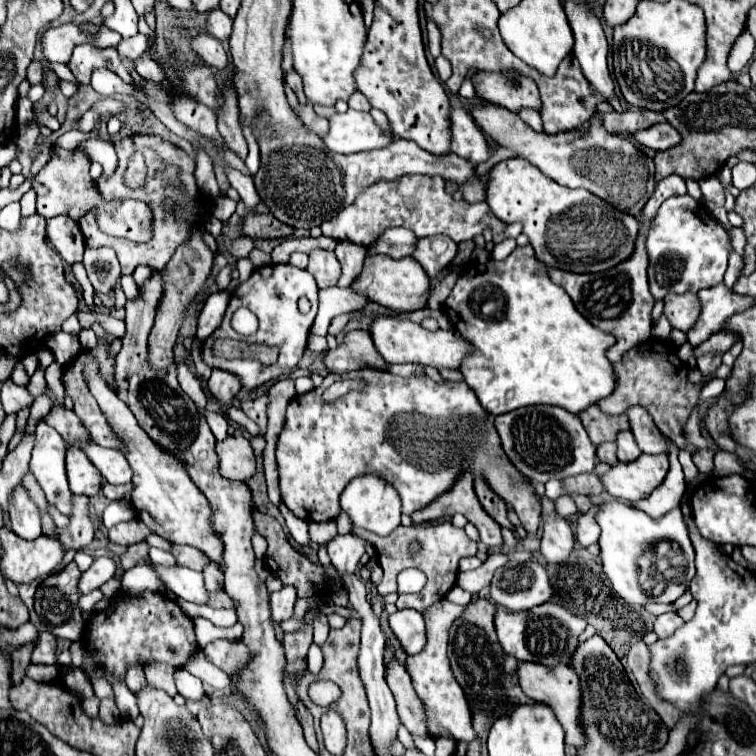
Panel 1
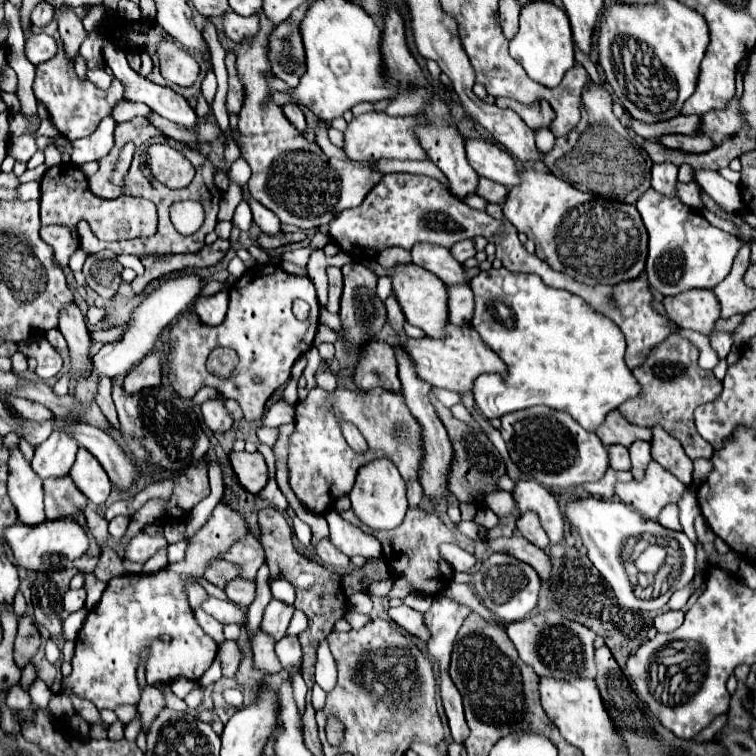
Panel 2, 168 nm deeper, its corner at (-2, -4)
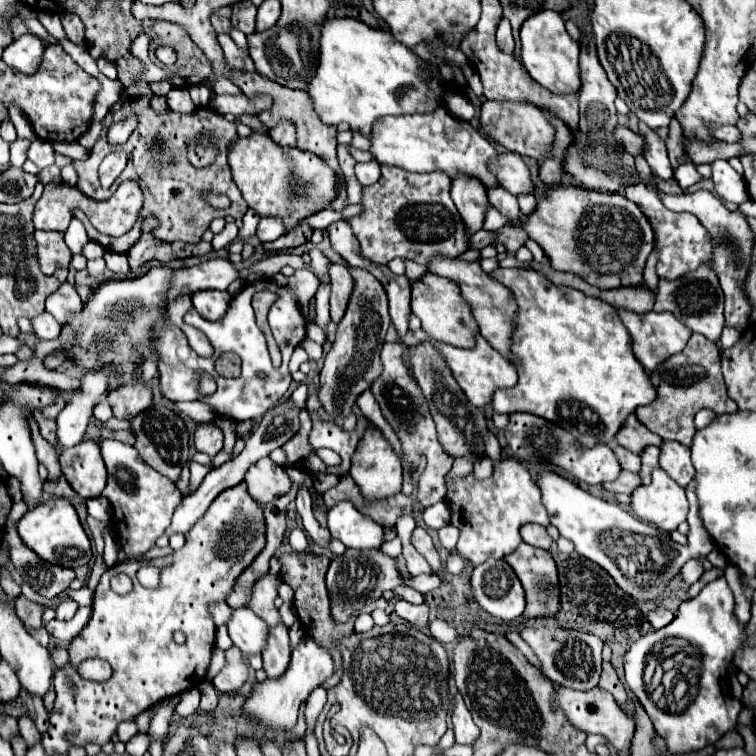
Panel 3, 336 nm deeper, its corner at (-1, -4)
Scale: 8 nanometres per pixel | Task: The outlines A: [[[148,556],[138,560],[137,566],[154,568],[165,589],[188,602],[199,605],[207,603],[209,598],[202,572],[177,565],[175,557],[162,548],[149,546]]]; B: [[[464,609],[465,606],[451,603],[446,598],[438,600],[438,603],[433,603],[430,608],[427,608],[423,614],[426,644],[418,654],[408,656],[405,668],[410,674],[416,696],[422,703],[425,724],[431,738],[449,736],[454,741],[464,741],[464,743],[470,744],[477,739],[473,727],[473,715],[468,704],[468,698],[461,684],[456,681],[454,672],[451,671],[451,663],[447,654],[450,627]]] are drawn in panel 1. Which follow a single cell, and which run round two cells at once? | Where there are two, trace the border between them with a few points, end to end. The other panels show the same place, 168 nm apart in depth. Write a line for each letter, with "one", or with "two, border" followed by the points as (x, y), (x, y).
A: two, border (148, 558), (158, 564), (176, 565)
B: one

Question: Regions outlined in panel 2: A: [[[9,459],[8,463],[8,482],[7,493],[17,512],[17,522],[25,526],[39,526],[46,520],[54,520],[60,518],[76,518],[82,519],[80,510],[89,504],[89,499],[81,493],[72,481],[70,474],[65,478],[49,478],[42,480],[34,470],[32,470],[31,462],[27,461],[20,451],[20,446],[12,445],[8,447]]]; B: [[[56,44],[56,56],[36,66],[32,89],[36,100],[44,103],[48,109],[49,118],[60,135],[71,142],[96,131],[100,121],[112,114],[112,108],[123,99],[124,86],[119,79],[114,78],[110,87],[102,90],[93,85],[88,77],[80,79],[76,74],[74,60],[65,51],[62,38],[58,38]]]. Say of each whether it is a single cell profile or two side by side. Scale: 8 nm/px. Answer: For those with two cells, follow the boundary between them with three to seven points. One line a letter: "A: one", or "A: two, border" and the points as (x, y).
A: two, border (43, 480), (44, 515), (47, 519)
B: one

